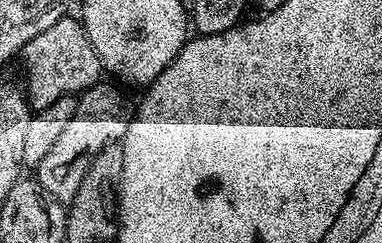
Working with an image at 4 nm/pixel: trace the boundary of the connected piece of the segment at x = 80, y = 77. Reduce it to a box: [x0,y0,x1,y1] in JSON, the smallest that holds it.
[22,16,102,111]

